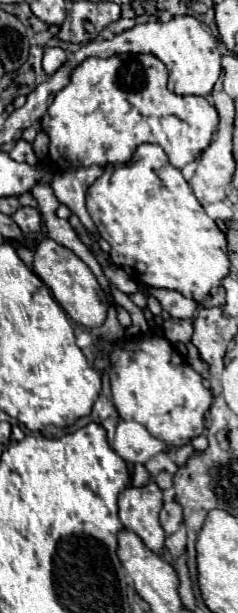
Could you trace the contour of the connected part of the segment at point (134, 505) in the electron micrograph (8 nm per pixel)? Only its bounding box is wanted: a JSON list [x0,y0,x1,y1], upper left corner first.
[119,481,167,553]

